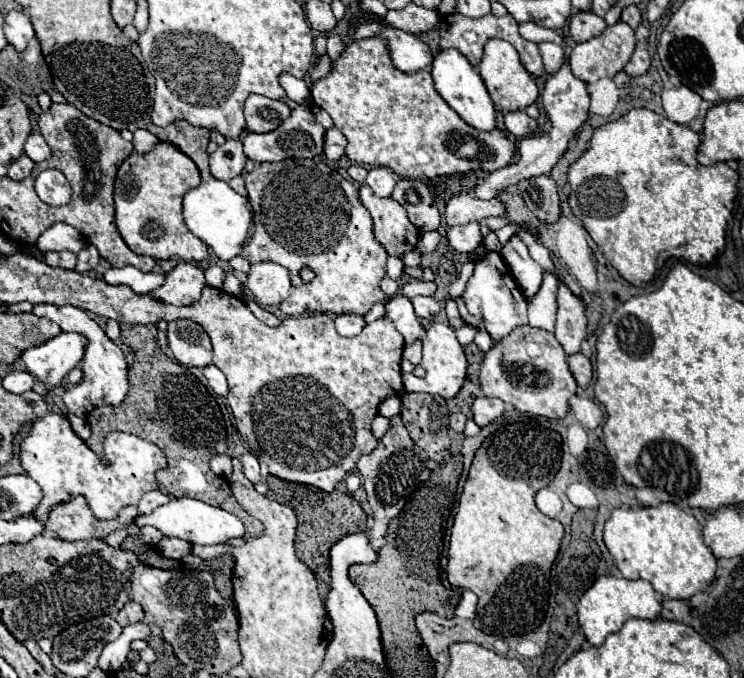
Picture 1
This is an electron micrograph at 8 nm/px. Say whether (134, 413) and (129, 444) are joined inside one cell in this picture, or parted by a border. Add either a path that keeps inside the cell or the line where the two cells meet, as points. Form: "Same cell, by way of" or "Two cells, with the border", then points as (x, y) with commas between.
Two cells, with the border (103, 453), (105, 438), (112, 431), (131, 433), (146, 439), (146, 441), (151, 441), (157, 446)

